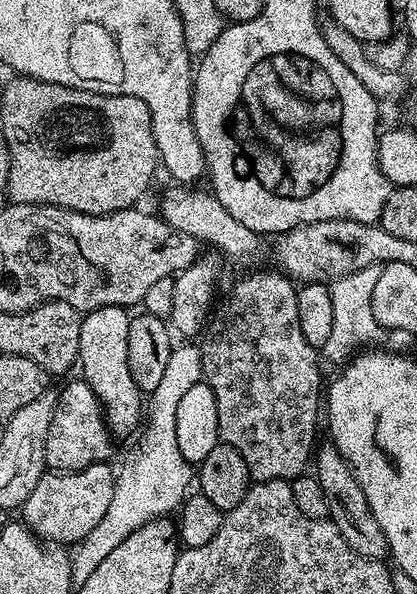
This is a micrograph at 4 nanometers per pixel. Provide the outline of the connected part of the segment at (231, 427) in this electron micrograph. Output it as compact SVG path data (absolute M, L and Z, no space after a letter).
M283 273L275 274L248 275L238 280L229 289L228 296L219 300L198 343L202 353L203 382L214 389L214 405L218 405L220 438L242 453L242 461L246 461L246 469L257 483L275 479L291 481L305 474L307 467L304 466L307 463L309 466L317 442L316 426L322 423L321 360L317 348L302 337L302 325L298 325L297 288L293 280Z

